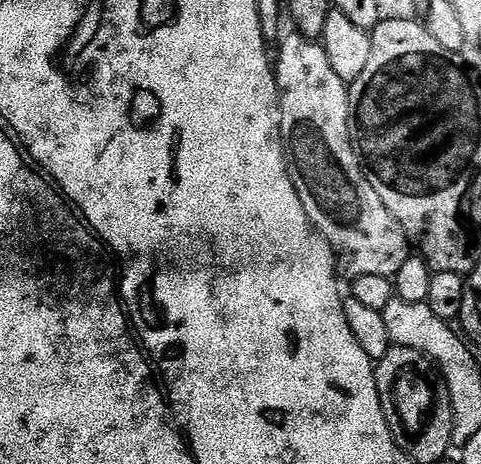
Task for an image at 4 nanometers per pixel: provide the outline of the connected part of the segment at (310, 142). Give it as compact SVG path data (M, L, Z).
M292 32L289 38L284 38L280 42L280 51L274 54L274 73L276 76L276 90L280 93L280 141L284 144L284 157L288 160L288 174L292 177L294 188L298 192L298 200L302 200L302 208L306 208L306 216L311 220L316 233L321 234L330 245L338 259L339 269L342 271L345 279L361 278L362 276L378 276L379 278L391 279L399 272L402 264L410 256L410 243L406 232L394 220L394 216L386 208L386 204L382 204L382 200L378 200L378 192L374 192L374 188L370 188L370 184L366 180L366 176L362 172L360 162L356 159L356 153L352 151L352 136L350 133L350 119L348 116L348 87L349 83L343 82L338 76L338 72L334 72L334 68L330 65L330 56L326 56L323 45L319 41L311 38L305 38L299 32Z

